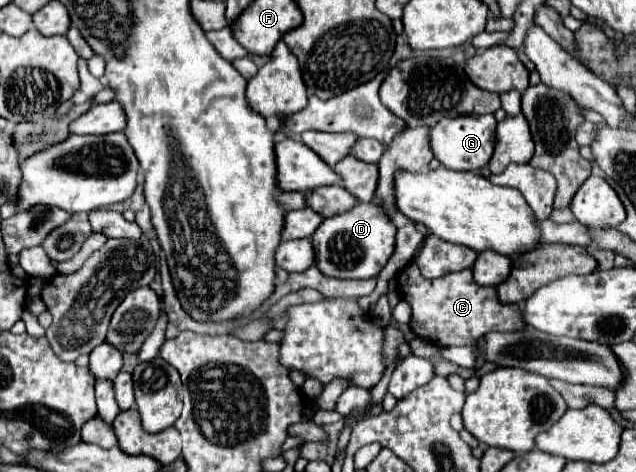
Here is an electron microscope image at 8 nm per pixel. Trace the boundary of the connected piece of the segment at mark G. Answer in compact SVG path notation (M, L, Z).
M460 115L454 119L442 119L434 127L430 127L428 139L434 157L444 167L454 171L478 171L492 157L494 131L496 131L494 115Z

